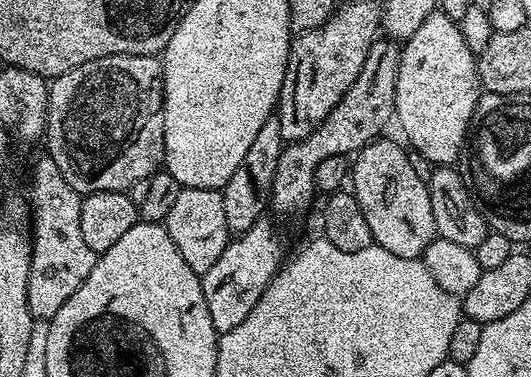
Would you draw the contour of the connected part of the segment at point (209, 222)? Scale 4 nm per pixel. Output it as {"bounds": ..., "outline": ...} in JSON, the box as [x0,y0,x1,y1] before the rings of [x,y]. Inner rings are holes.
{"bounds":[165,188,231,274],"outline":[[[182,188],[179,199],[171,206],[171,214],[165,219],[165,229],[175,242],[175,250],[183,254],[183,262],[199,274],[211,270],[219,254],[228,246],[231,233],[223,210],[223,198],[215,188]]]}

